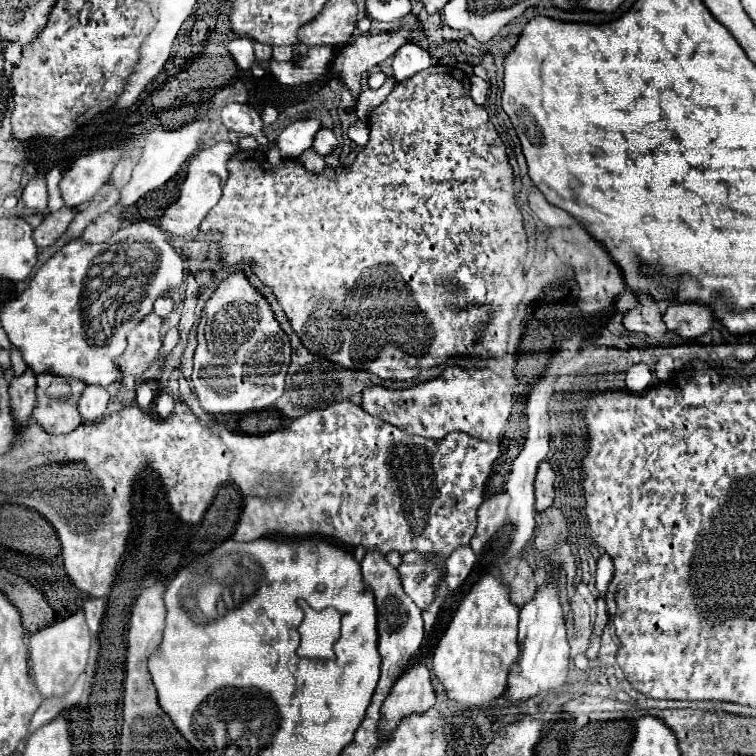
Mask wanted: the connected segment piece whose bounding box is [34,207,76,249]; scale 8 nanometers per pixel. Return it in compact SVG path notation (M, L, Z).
M62 207L62 209L46 215L44 221L40 223L40 227L34 229L34 243L40 249L50 247L66 231L66 227L74 219L74 215L76 215L76 211L70 207Z

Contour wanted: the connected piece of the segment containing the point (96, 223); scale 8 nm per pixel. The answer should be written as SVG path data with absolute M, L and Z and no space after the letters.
M104 213L94 219L82 233L82 239L88 243L104 243L120 229L120 217L114 213Z

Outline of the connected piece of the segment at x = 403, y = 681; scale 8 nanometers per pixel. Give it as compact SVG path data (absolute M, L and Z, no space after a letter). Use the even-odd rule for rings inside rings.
M416 663L402 673L392 687L392 693L382 705L382 735L394 731L396 723L414 711L426 711L434 707L436 693L430 681L430 669L424 663Z

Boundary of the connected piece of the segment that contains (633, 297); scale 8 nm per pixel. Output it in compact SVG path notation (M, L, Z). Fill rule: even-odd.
M626 291L626 293L622 293L622 295L616 297L616 307L620 311L630 311L632 307L638 307L642 303L646 303L646 301L640 301L640 297L636 293L632 293L632 291Z

